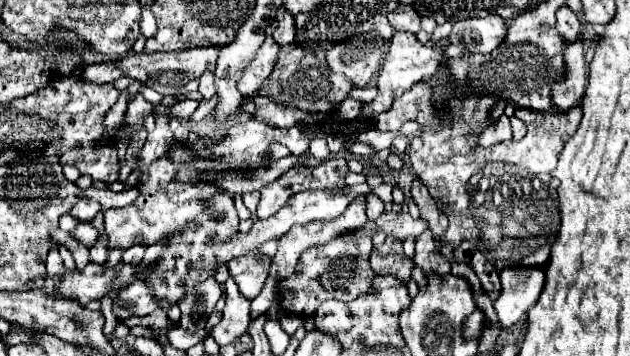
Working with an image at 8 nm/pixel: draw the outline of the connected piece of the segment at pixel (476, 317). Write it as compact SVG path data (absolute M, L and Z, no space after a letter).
M472 314L464 322L464 334L466 334L466 338L472 338L472 336L480 338L480 330L482 328L484 328L484 314Z

